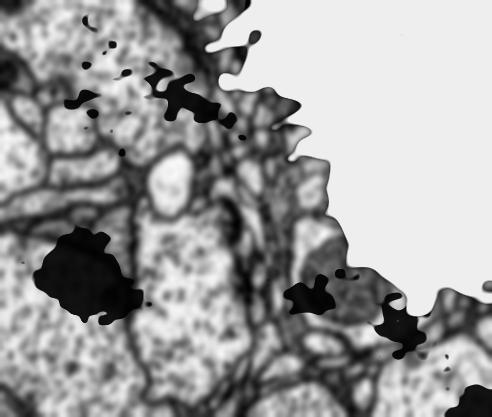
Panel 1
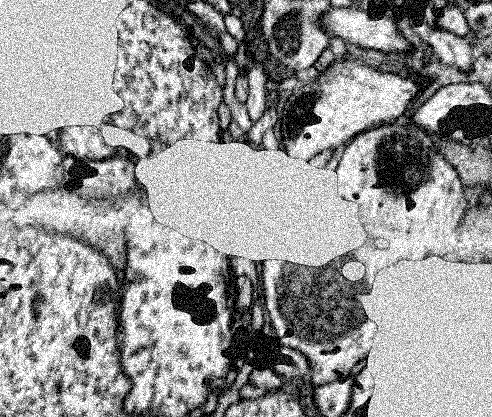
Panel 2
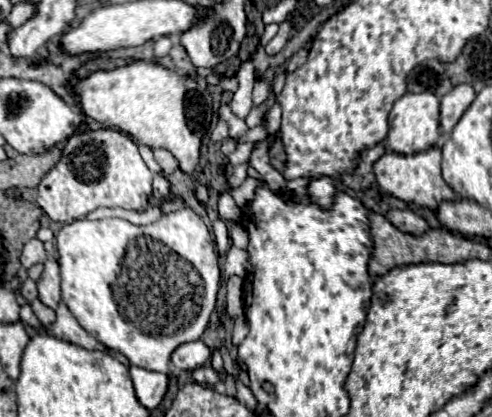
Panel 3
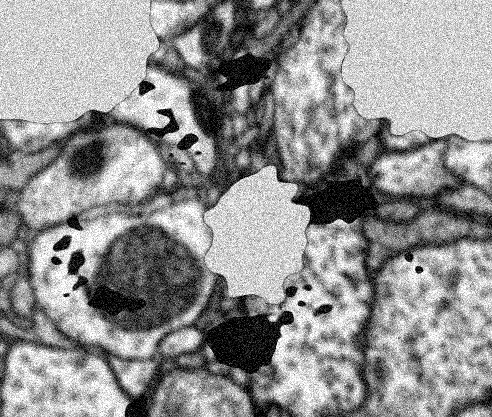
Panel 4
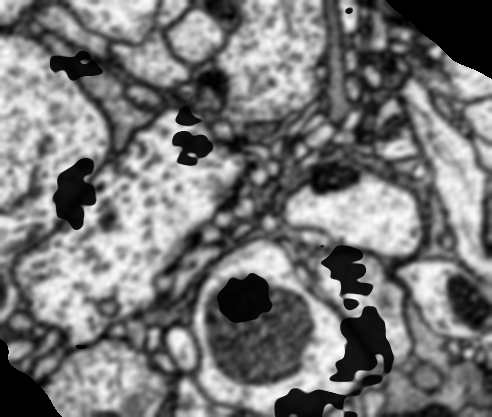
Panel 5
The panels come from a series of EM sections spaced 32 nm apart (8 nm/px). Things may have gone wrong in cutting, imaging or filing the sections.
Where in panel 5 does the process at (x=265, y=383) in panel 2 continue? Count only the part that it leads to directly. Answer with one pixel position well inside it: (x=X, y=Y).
(x=161, y=361)

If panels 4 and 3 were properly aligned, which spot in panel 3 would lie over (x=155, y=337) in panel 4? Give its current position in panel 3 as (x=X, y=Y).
(x=170, y=349)

